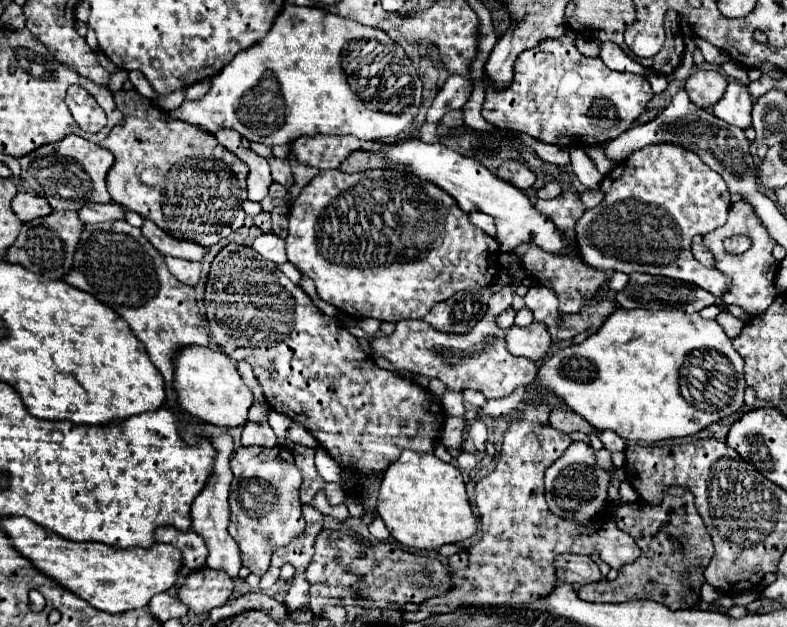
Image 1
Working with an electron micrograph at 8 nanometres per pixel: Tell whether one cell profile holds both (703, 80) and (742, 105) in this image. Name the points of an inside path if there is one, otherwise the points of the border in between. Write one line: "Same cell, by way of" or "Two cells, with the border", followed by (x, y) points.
Two cells, with the border (712, 111), (714, 105), (718, 101), (720, 101), (720, 99), (724, 96), (724, 93), (728, 88), (728, 83), (730, 82), (730, 80)

